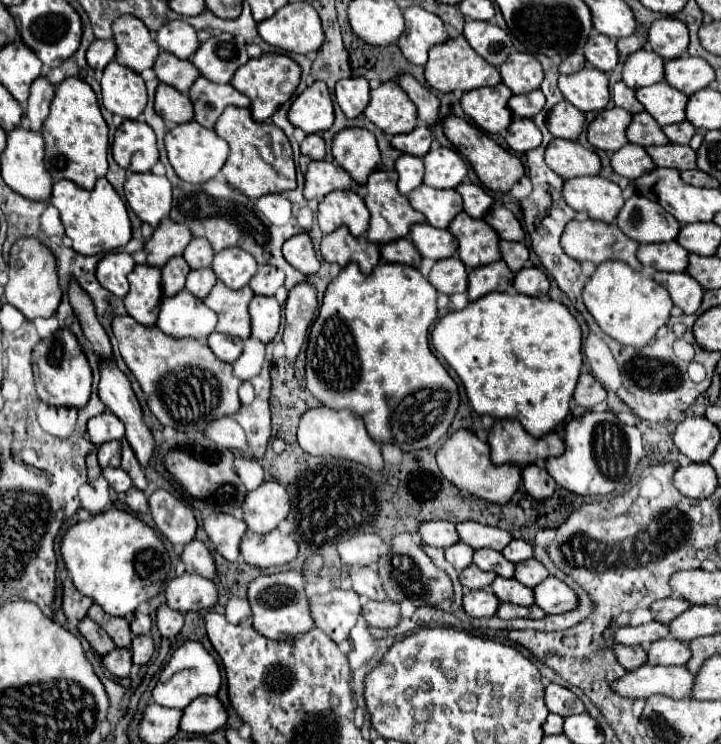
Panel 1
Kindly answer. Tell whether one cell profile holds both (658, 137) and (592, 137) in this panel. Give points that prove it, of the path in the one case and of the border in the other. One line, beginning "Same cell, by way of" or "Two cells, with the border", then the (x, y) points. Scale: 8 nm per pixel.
Two cells, with the border (630, 142), (627, 139), (626, 130), (629, 126), (629, 123), (631, 123), (632, 121), (632, 114)

